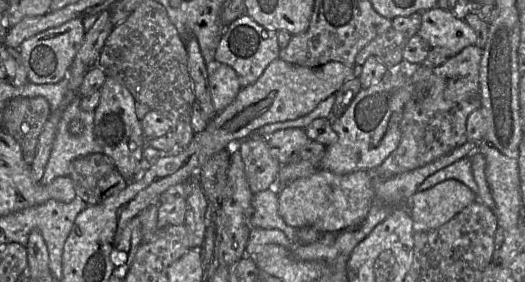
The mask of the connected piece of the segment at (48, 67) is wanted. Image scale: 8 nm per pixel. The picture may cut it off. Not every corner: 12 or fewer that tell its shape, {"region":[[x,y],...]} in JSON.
{"region":[[76,18],[24,40],[28,81],[66,78],[85,34]]}

